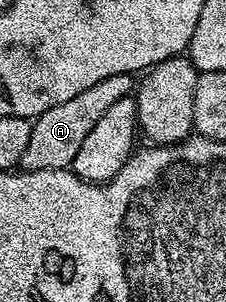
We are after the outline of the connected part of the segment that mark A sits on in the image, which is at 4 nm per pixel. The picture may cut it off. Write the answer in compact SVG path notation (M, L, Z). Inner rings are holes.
M114 75L105 81L97 81L90 89L77 93L70 101L62 105L53 105L53 109L45 109L45 113L36 115L29 133L29 146L21 156L19 167L25 171L41 173L45 169L70 168L73 157L77 157L85 137L93 130L93 125L101 121L105 109L113 105L113 101L128 98L136 90L137 79L135 75Z

